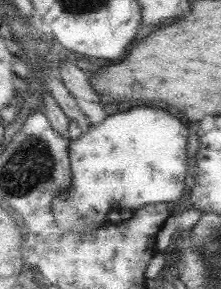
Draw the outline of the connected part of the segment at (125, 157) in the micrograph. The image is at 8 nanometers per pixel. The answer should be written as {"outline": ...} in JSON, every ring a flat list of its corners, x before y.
{"outline":[[132,107,124,113,114,113,104,121,89,126,76,140,68,143,70,187,66,194,53,199,52,214,60,231,94,231,106,221,110,211,134,211,158,203,175,203,185,199,184,175,190,172,186,158,188,129,184,123,162,109]]}

